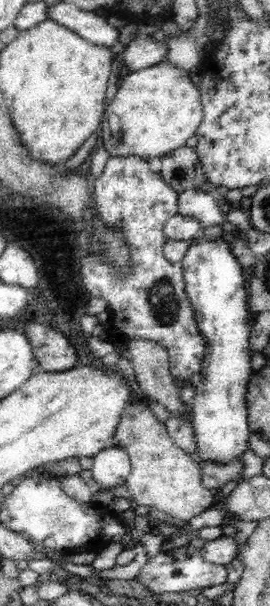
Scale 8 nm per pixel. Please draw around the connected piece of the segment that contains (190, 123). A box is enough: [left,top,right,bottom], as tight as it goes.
[99,61,203,160]

